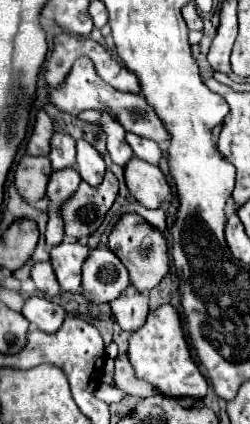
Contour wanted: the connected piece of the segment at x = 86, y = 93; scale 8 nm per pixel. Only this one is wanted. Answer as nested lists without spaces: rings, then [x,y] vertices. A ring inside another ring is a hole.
[[[83,56],[75,62],[71,74],[65,78],[63,86],[59,90],[49,88],[49,102],[53,106],[57,106],[59,110],[77,116],[81,110],[101,110],[101,112],[109,112],[113,118],[117,118],[117,122],[121,122],[121,126],[127,132],[139,134],[143,138],[151,138],[155,142],[169,142],[169,132],[163,126],[163,122],[159,120],[159,116],[155,114],[155,110],[149,106],[149,102],[145,100],[145,96],[141,94],[131,94],[131,92],[119,92],[111,86],[107,86],[107,82],[103,82],[99,78],[99,74],[95,72],[95,66],[91,62],[91,58]]]

